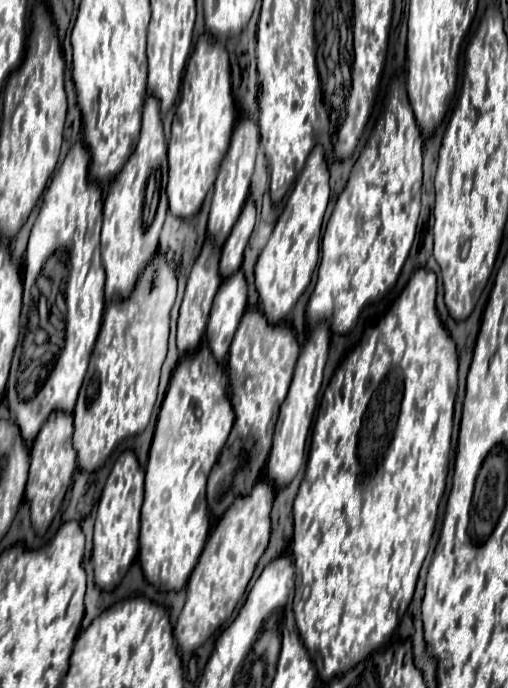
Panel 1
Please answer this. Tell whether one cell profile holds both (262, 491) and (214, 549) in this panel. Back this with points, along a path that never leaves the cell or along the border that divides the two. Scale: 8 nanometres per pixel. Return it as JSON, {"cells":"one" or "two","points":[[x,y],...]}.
{"cells":"one","points":[[214,545]]}

